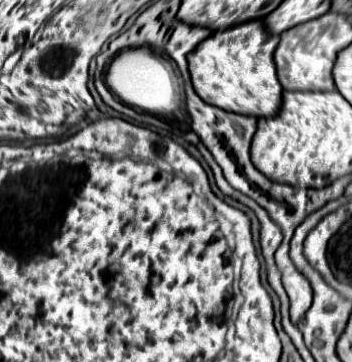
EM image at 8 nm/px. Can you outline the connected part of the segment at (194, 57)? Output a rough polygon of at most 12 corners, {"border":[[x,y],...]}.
{"border":[[263,21],[213,33],[187,55],[197,95],[223,111],[281,107]]}

